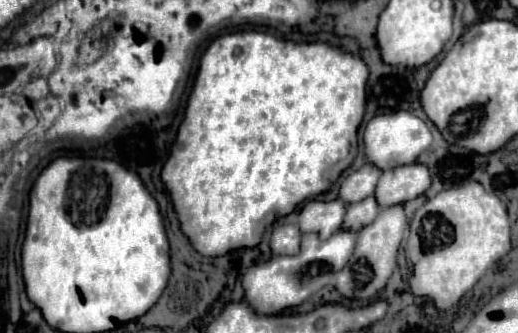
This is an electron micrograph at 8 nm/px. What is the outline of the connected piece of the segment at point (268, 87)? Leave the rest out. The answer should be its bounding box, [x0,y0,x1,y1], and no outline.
[162,31,368,257]

